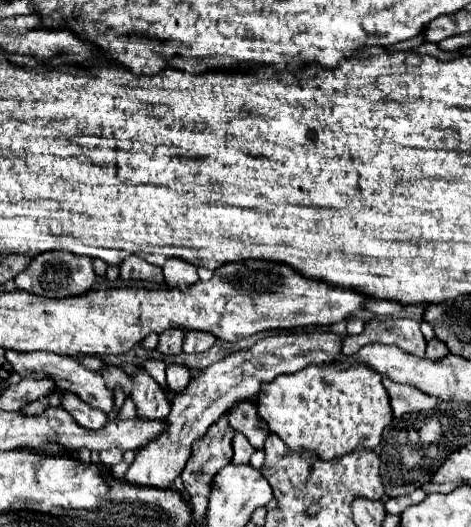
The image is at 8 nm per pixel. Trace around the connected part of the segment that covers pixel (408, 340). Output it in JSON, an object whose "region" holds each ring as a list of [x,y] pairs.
{"region":[[[387,319],[367,321],[361,335],[349,335],[343,343],[343,355],[353,357],[361,347],[371,343],[397,345],[405,353],[425,357],[425,337],[419,331],[419,323],[413,319]]]}

